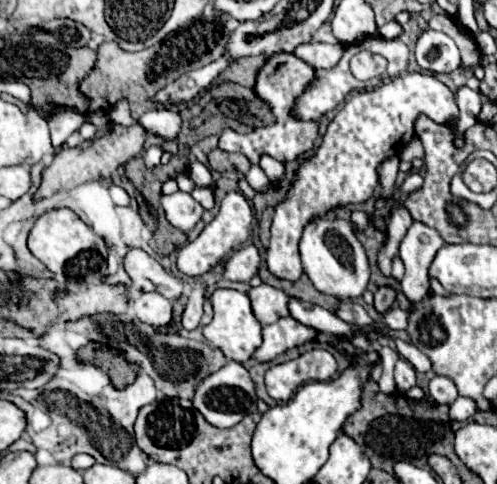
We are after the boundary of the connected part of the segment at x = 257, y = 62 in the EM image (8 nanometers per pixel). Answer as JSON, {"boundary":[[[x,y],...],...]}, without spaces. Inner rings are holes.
{"boundary":[[[257,56],[257,58],[241,58],[241,60],[233,62],[227,68],[227,82],[235,82],[235,84],[253,88],[257,72],[265,64],[265,60],[267,60],[267,56]]]}

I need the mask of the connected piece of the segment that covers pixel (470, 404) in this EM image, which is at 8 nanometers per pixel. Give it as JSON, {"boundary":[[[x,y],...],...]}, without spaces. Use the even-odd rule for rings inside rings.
{"boundary":[[[459,396],[451,406],[449,406],[449,418],[455,422],[465,422],[469,416],[475,414],[475,402],[469,398]]]}

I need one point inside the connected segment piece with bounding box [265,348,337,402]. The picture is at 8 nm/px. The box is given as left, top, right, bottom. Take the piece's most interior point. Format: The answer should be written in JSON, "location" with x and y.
{"location":[281,381]}

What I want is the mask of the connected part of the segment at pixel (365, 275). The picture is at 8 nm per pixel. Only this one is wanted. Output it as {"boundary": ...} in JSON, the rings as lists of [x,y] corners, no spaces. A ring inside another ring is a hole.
{"boundary":[[[319,218],[309,222],[299,242],[299,254],[303,272],[311,278],[319,292],[337,296],[339,300],[359,298],[365,292],[369,282],[369,262],[349,220]]]}

